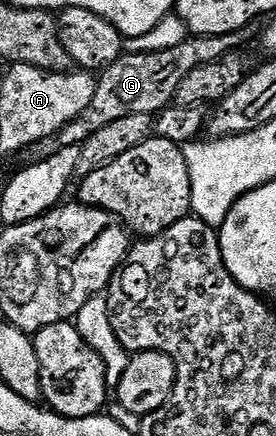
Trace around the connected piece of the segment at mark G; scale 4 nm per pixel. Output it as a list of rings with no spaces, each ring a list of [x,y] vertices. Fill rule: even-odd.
[[[257,21],[241,26],[230,34],[195,34],[187,36],[182,43],[174,48],[164,48],[162,51],[145,51],[143,54],[123,53],[111,66],[106,67],[97,75],[96,93],[92,100],[76,120],[64,124],[60,132],[24,148],[16,156],[19,167],[40,164],[48,160],[48,156],[56,156],[60,148],[65,146],[82,146],[93,134],[100,132],[108,124],[116,120],[124,120],[124,116],[133,114],[157,115],[159,110],[165,110],[178,97],[180,83],[188,72],[200,68],[200,64],[212,64],[220,60],[224,54],[232,54],[241,51],[241,46],[246,46],[250,41],[257,39],[260,34],[260,26]]]

